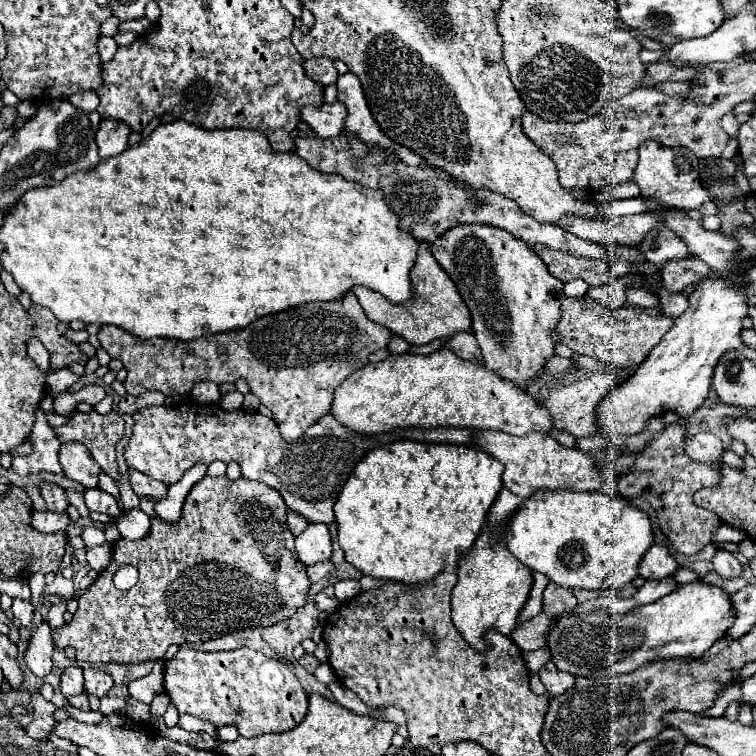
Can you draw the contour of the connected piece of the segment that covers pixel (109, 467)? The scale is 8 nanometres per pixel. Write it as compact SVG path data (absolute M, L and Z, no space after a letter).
M76 411L66 425L56 427L56 435L62 443L68 441L80 441L88 447L96 463L106 471L112 479L118 479L118 465L114 455L114 445L124 435L124 421L116 411L110 411L108 415L100 415L96 411L92 413L80 413Z

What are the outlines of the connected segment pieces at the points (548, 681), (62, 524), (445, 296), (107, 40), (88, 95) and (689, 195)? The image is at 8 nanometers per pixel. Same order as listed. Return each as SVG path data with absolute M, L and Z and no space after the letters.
M548 661L548 663L538 671L538 675L540 675L542 685L546 687L546 691L548 691L552 697L562 695L564 691L572 689L572 685L576 683L574 675L560 671L560 669L554 665L554 661Z
M34 511L32 525L42 533L66 531L70 525L70 515L68 513L52 513L52 511Z
M420 241L420 245L418 245L418 259L410 271L410 281L412 281L412 297L410 297L410 301L404 301L404 303L392 303L392 301L388 303L386 297L382 297L380 293L376 293L368 287L362 287L362 285L356 285L352 293L358 297L364 313L370 321L388 327L394 335L404 337L412 345L424 345L434 339L454 335L462 329L470 331L470 325L472 325L470 311L462 303L462 297L456 291L454 281L444 273L444 269L432 257L432 253L428 249L428 241Z
M102 37L100 41L98 41L98 51L100 51L100 57L102 57L102 61L110 61L112 57L114 57L114 53L116 53L116 49L118 49L118 43L114 41L114 37Z
M80 91L80 93L72 95L68 101L84 111L96 111L96 107L98 107L98 95L94 91Z
M644 141L638 149L638 165L634 171L634 183L640 187L640 195L654 197L668 207L696 209L702 215L716 215L718 207L706 195L698 177L698 159L686 147L664 147L656 141Z

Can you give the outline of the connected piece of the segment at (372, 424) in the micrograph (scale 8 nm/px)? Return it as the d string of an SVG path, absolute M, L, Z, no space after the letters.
M440 349L434 351L430 355L390 355L388 359L380 361L380 363L368 363L362 369L356 369L356 373L348 375L344 385L340 385L340 389L336 389L336 397L332 403L332 411L330 411L342 425L346 425L348 429L356 431L356 433L386 433L390 429L396 427L476 427L476 429L492 429L492 431L504 431L504 433L512 433L512 435L526 435L526 433L548 433L552 429L552 413L548 413L548 409L544 409L534 397L530 397L530 393L526 389L520 389L516 383L502 379L500 375L496 375L494 371L490 371L488 367L484 367L482 363L474 363L474 361L466 361L462 357L458 357L452 349Z

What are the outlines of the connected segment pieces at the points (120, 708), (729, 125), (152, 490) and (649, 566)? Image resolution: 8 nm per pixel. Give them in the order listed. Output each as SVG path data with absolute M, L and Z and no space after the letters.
M103 697L100 699L100 709L104 715L120 714L125 715L126 713L126 699L125 697L112 698Z
M732 112L727 113L725 117L722 117L721 127L730 137L738 137L739 124Z
M132 467L128 469L128 477L130 477L130 485L132 485L132 489L134 489L134 493L136 493L138 497L142 497L142 495L152 495L152 497L160 499L160 497L166 495L166 485L160 483L158 479L150 479L148 475L138 473L138 471L132 469Z
M652 545L650 551L644 555L644 559L640 561L638 573L644 579L664 579L676 573L676 569L678 569L678 563L670 555L670 551L664 545Z

